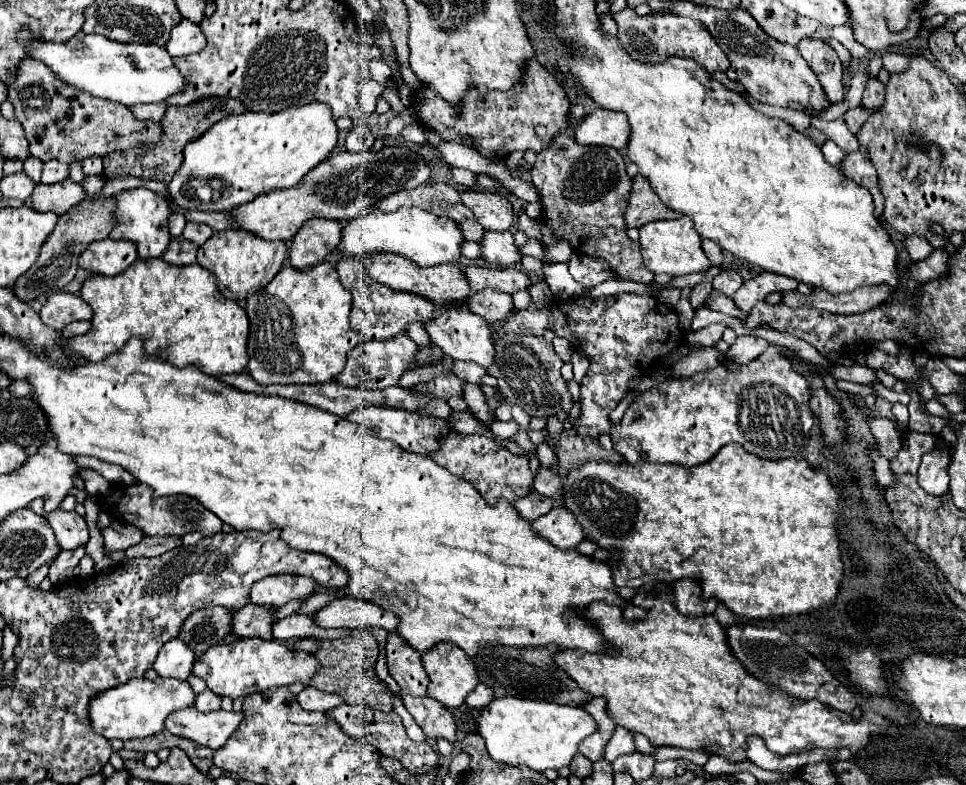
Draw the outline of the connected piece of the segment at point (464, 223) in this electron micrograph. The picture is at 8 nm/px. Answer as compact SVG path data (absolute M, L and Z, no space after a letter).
M423 184L413 190L395 192L393 196L381 200L381 204L375 204L375 208L381 210L397 210L401 206L417 206L435 212L437 216L451 218L455 224L459 224L461 234L467 242L479 242L483 236L481 224L473 220L473 212L465 208L459 192L449 184Z

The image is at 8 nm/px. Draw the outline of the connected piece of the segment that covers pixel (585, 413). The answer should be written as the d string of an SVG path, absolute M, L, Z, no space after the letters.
M617 294L615 306L597 306L593 298L559 300L551 306L539 310L535 306L527 310L517 310L515 316L499 328L497 336L505 332L529 332L533 336L543 336L547 328L553 328L557 336L567 338L573 348L581 350L589 360L589 372L581 380L581 422L577 424L579 436L601 436L609 434L611 422L609 412L619 404L619 400L629 392L631 380L643 376L651 364L671 350L685 344L685 332L679 328L679 314L651 296L639 294Z

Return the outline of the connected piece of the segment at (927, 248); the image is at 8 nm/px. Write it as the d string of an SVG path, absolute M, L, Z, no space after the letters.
M905 236L903 244L905 244L911 260L915 260L915 262L917 260L925 260L933 252L931 244L927 244L925 238L919 238L919 236Z

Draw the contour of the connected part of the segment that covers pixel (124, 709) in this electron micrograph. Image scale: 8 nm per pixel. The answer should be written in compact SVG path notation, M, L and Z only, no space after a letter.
M157 678L157 680L129 680L127 684L99 692L89 702L89 720L95 734L105 736L107 740L133 740L147 738L165 728L165 718L181 708L187 708L195 702L191 686L175 678Z

